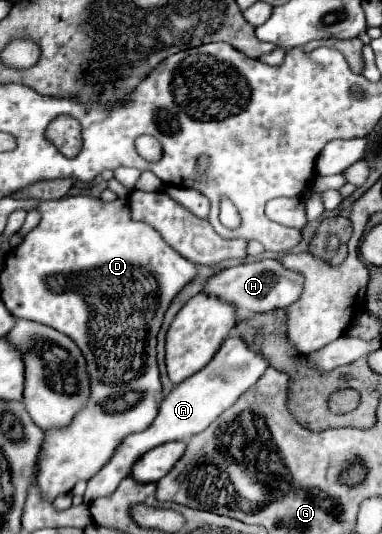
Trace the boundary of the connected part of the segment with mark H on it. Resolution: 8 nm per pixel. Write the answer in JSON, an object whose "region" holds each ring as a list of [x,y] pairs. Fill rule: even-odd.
{"region":[[[263,259],[257,263],[245,263],[237,267],[229,267],[215,277],[211,277],[203,289],[203,293],[217,295],[237,309],[243,309],[243,319],[255,313],[267,313],[273,309],[287,309],[303,291],[303,275],[291,269],[285,269],[277,259]]]}

